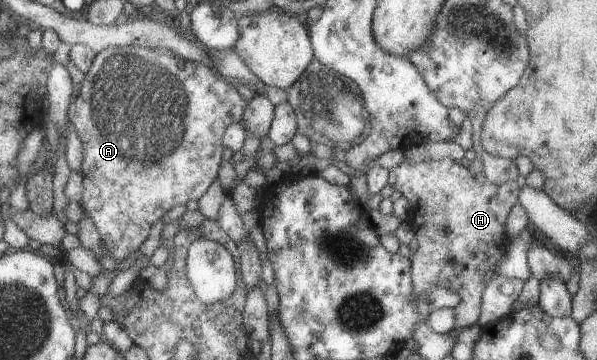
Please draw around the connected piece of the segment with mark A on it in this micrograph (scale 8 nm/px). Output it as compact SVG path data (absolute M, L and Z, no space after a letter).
M124 46L109 47L94 54L91 65L83 75L81 88L78 95L69 103L67 107L67 121L72 124L82 146L81 172L83 181L83 192L79 206L83 213L94 224L100 239L105 245L106 251L112 255L116 263L124 261L126 257L138 256L137 249L140 244L148 237L150 226L158 221L169 209L175 205L185 204L193 199L196 201L208 186L217 178L218 168L222 161L223 143L221 142L224 130L231 123L241 120L242 112L246 107L247 101L234 89L232 84L224 81L223 77L214 73L210 66L192 60L182 59L173 54L169 49L150 49L147 47Z

